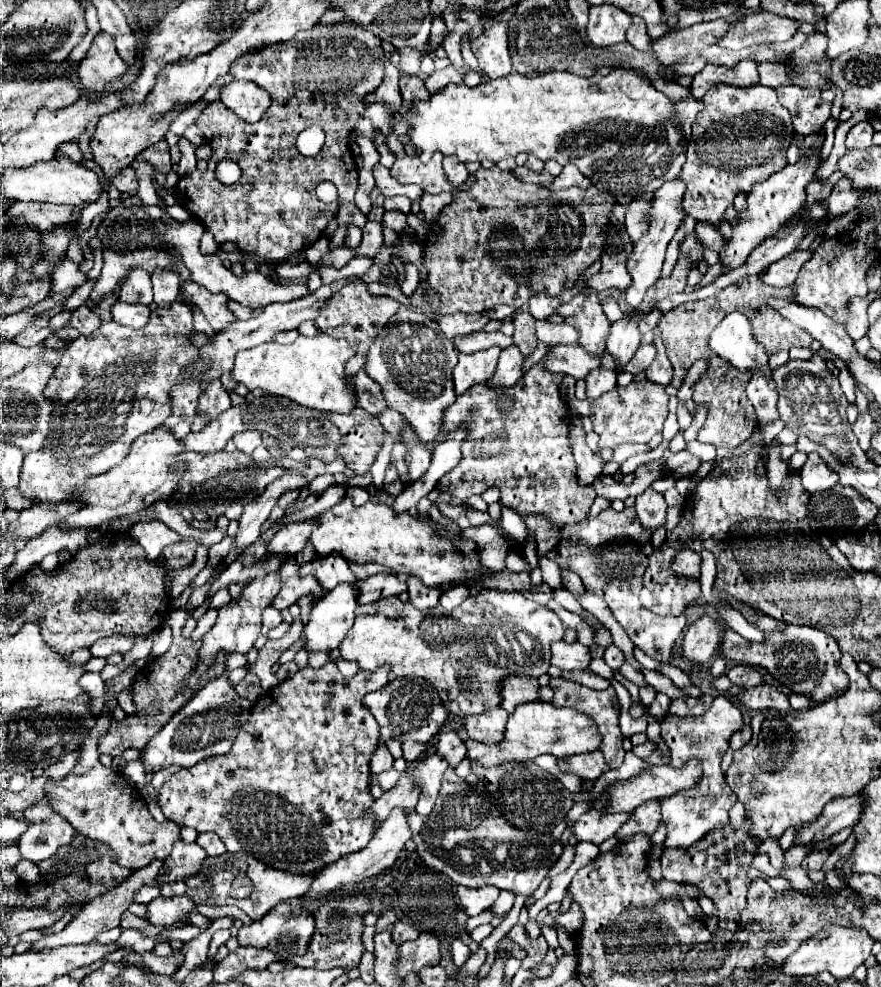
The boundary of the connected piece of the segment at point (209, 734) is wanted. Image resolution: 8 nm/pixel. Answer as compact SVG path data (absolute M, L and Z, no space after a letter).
M232 653L225 659L223 675L211 679L205 687L201 687L193 695L193 699L187 705L183 705L171 717L171 721L141 749L139 759L143 761L145 769L159 769L169 765L193 767L201 759L227 755L235 735L239 733L239 727L249 719L251 707L253 707L251 701L239 697L239 693L235 691L235 685L229 681L229 671L246 664L246 654Z

